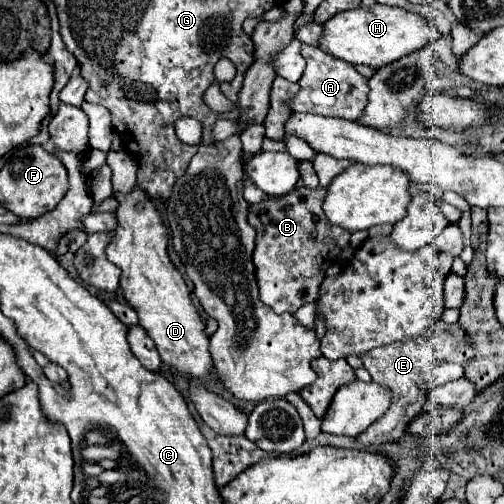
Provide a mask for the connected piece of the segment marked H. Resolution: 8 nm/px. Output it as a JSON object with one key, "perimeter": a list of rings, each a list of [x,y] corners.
{"perimeter":[[[374,4],[370,8],[356,8],[346,10],[334,16],[334,20],[328,20],[326,26],[322,26],[322,34],[318,36],[318,48],[322,48],[326,54],[346,60],[354,66],[364,64],[370,68],[382,68],[418,48],[428,44],[430,40],[438,38],[438,32],[420,16],[396,8],[396,6],[384,6]]]}

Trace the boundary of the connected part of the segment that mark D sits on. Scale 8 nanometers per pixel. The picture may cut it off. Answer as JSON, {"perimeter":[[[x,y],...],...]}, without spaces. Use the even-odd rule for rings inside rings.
{"perimeter":[[[140,188],[126,196],[114,196],[120,202],[118,210],[114,212],[118,218],[118,228],[114,230],[114,238],[106,254],[108,260],[122,270],[120,286],[124,290],[124,298],[138,312],[138,322],[154,340],[162,362],[178,374],[206,380],[208,374],[212,374],[212,358],[208,352],[210,338],[204,334],[204,320],[192,304],[190,290],[184,284],[182,274],[168,258],[168,230],[162,224],[158,210],[152,202],[148,202]],[[136,202],[142,202],[144,210],[136,210]]]}

